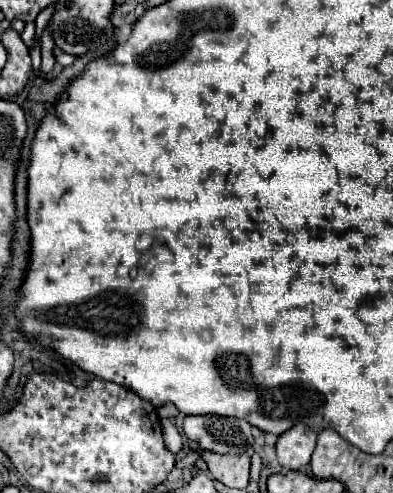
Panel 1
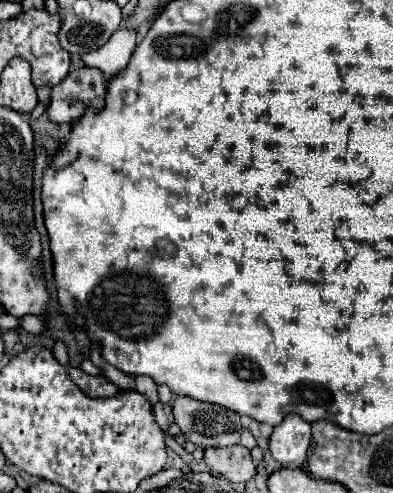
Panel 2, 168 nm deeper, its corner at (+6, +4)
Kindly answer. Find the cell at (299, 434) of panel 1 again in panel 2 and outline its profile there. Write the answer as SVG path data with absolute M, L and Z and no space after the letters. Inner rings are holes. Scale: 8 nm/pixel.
M288 414L270 436L270 452L278 462L286 466L302 466L308 456L310 440L310 422L296 414Z

